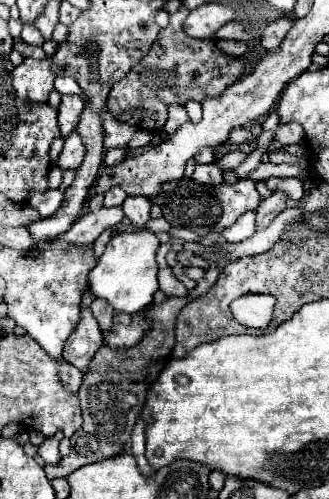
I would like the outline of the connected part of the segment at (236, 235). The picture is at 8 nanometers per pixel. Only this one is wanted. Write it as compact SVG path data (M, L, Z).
M249 211L243 214L231 228L223 230L223 236L227 242L241 242L249 238L255 232L256 211Z

